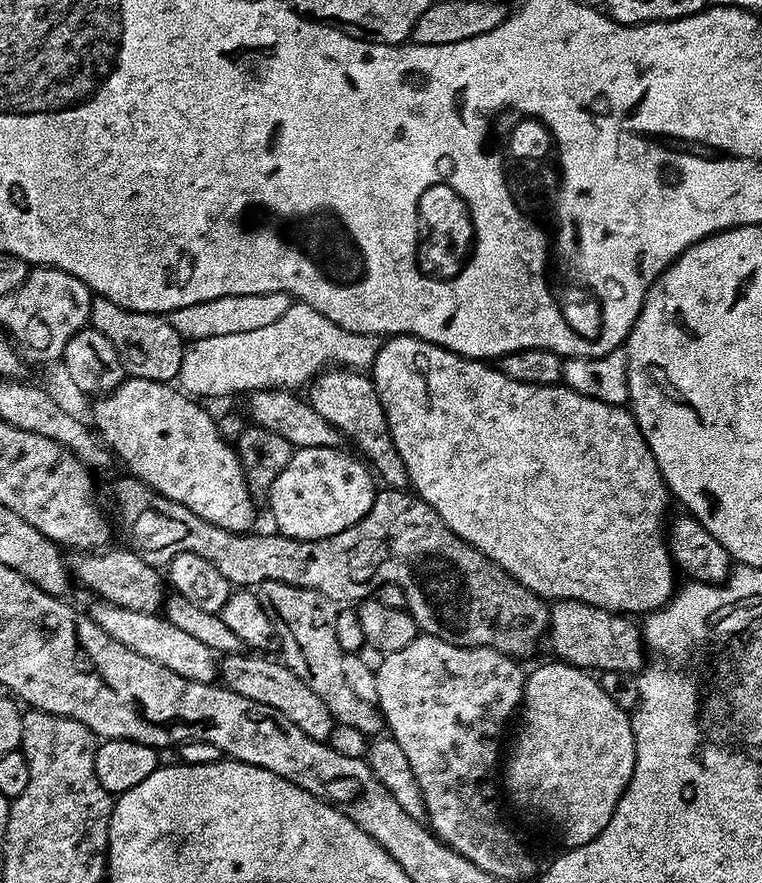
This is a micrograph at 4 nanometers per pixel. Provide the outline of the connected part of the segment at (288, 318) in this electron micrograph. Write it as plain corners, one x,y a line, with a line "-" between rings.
294,302
286,310
286,314
270,326
259,327
258,330
251,330
249,333
225,334
191,341
182,354
182,388
185,393
196,398
232,396
235,392
251,394
257,390
273,388
296,390
299,389
299,384
307,385
329,366
347,366
353,370
371,369
380,346
381,341
377,337
342,330
342,326
318,314
314,306

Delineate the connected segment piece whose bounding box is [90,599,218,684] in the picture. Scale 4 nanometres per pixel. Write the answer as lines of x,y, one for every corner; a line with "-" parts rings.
97,599
95,603
90,609
92,621
102,626
110,638
134,650
134,654
142,654
142,658
150,658
150,662
158,662
158,666
166,666
166,670
174,670
174,674
182,674
182,678
190,678
194,682
210,684
217,679
217,653
212,652
210,646
203,642
197,642
191,634
178,630
178,626
164,619
163,615
116,608
102,599

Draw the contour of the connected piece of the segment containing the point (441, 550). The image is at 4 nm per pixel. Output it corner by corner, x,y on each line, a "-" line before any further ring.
124,474
124,477
113,486
112,500
116,503
115,523
118,525
119,531
120,528
124,531
123,543
131,548
133,552
136,552
138,558
142,558
142,562
150,562
150,566
158,569
163,569
178,554
198,554
198,558
206,558
206,562
210,562
210,566
214,566
214,570
218,570
218,574
222,574
222,578
226,578
228,583
233,586
255,586
271,580
274,582
286,582
290,586
314,590
333,602
359,602
366,600
373,595
374,589
378,586
382,586
386,582
394,582
398,586
402,586
402,590
406,594
408,612
416,619
416,627
423,635
442,638
454,646
462,646
463,648
493,648
513,658
530,655
539,644
542,644
548,631
550,623
549,605
541,597
535,596
526,586
522,586
517,582
509,572
502,570
490,557
482,554
473,544
468,544
462,538
458,538
458,534
454,534
454,530
450,530
450,526
446,526
446,522
442,522
440,515
425,500
421,500
419,496
408,490
385,487
383,490
377,491
370,510
362,519
354,522
354,526
350,526
333,536
318,538
317,540
295,540
289,536
279,534
256,536
257,534
249,534
247,532
222,530
218,526
214,526
214,522
206,522
206,518
198,518
198,514
194,514
194,510
186,510
186,506
182,506
178,502
158,494
149,484
143,484
141,480
136,479
131,474

